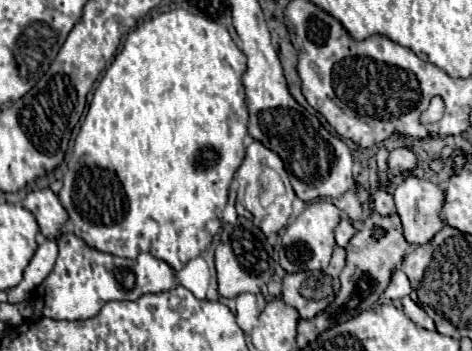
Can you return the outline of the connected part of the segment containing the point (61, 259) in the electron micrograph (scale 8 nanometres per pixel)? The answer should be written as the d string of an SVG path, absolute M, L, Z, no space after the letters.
M62 234L58 238L58 250L54 270L30 296L34 318L48 316L54 320L86 320L96 316L110 300L136 300L142 294L164 292L178 286L170 266L150 254L140 254L136 260L102 254L86 246L74 234Z

